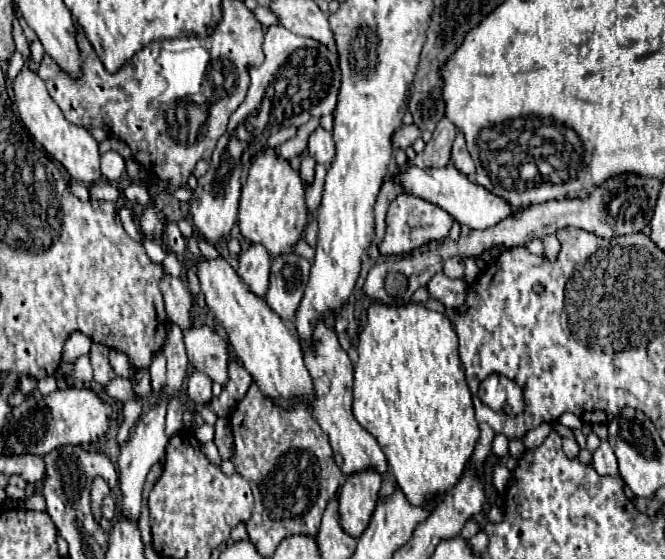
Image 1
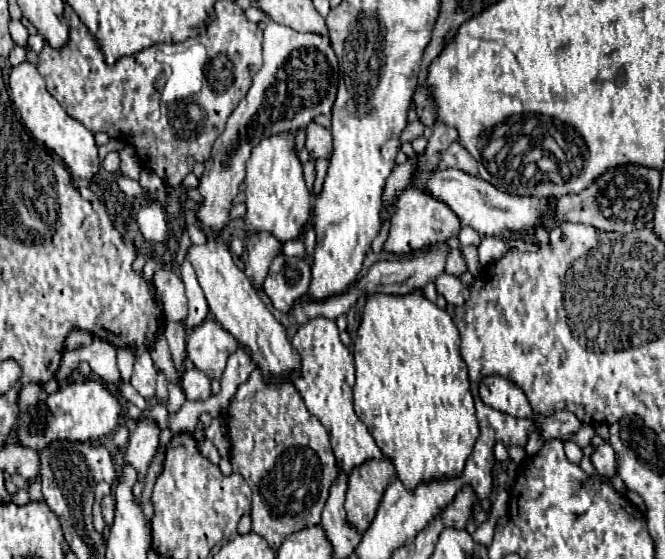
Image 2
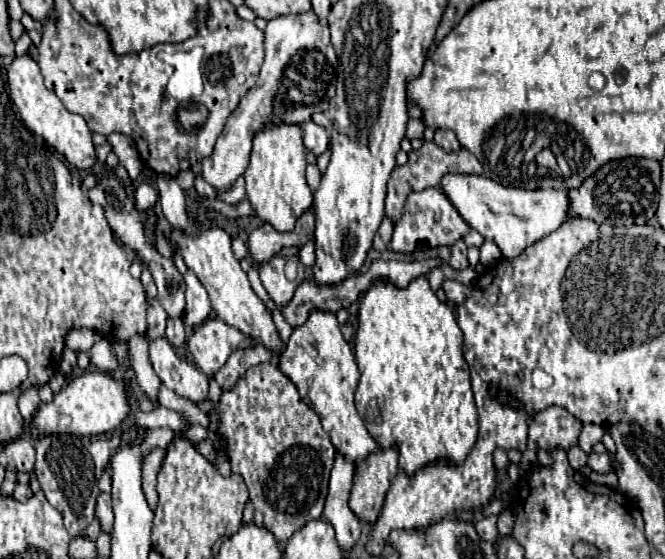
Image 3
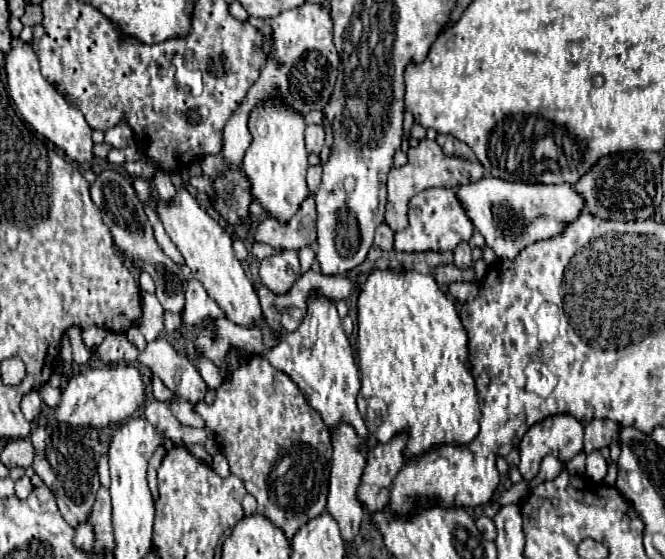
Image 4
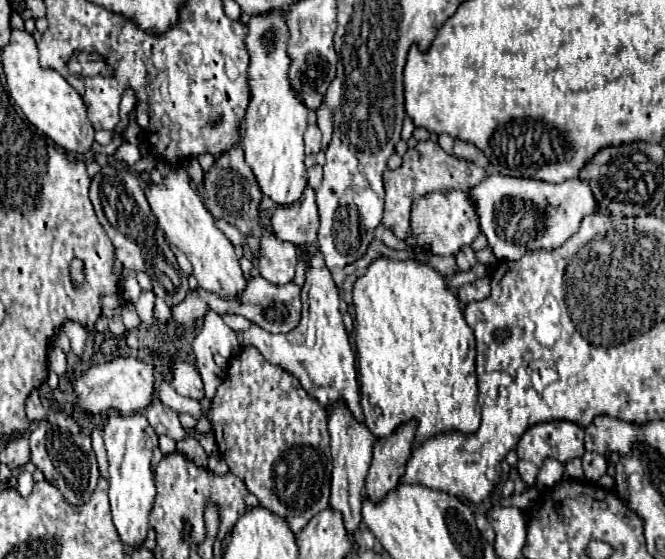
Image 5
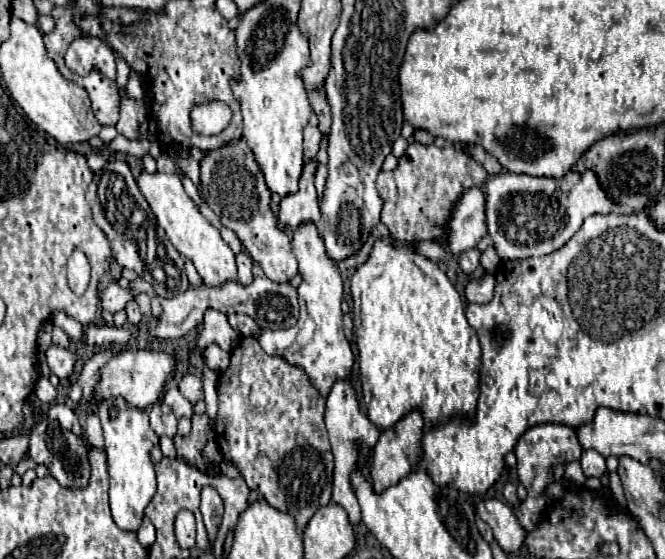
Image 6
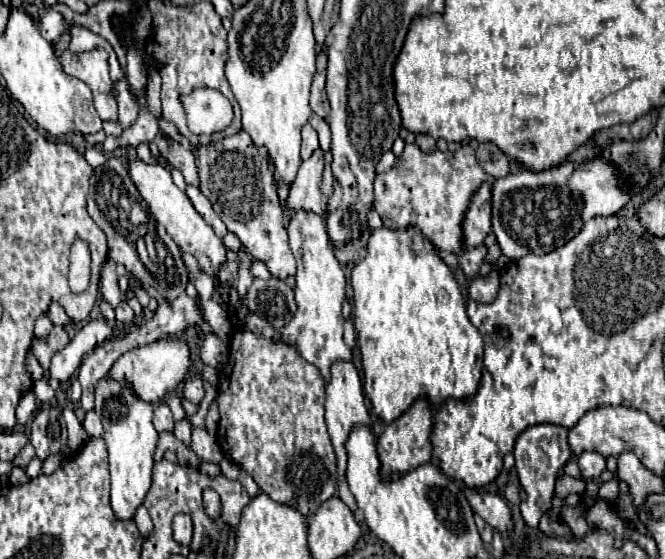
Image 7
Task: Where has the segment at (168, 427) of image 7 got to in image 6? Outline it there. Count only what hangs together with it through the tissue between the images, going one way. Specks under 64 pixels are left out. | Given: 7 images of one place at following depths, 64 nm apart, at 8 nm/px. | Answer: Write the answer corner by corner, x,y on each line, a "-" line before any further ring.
164,402
155,403
149,412
149,422
152,430
158,436
176,436
176,426
178,426
178,418
173,414
171,408

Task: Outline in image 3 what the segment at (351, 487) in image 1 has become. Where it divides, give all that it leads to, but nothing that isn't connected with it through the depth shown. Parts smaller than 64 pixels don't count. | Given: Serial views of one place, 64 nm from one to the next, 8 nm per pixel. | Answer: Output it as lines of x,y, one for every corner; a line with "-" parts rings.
394,448
378,450
356,464
348,506
360,522
364,524
376,522
390,480
396,474
398,474
398,452

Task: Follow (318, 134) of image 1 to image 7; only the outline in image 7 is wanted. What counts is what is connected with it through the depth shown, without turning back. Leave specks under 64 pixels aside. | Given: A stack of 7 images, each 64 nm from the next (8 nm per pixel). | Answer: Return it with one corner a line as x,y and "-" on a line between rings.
306,124
302,128
302,160
308,160
316,148
318,148
318,134
310,124

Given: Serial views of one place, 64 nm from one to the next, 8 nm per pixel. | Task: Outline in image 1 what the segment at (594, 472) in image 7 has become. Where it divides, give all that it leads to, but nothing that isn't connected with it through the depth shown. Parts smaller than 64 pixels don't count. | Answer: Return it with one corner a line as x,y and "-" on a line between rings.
602,440
598,450
594,452
592,464
594,464
596,472
602,474
602,476
616,476
618,474
616,456
614,456
614,452
612,452
612,448
610,448
610,444
606,440

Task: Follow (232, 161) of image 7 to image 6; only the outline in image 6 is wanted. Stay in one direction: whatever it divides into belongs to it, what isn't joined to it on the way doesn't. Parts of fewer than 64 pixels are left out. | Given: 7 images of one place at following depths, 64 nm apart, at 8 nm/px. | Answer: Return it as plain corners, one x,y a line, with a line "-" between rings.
244,140
228,144
228,148
208,152
200,164
200,170
200,196
206,200
214,214
220,214
222,224
234,230
254,262
260,264
266,278
272,282
288,282
294,278
298,264
292,254
292,240
278,228
276,216
270,210
270,192
264,188
264,178
260,176
260,170
252,160
252,152
248,152

